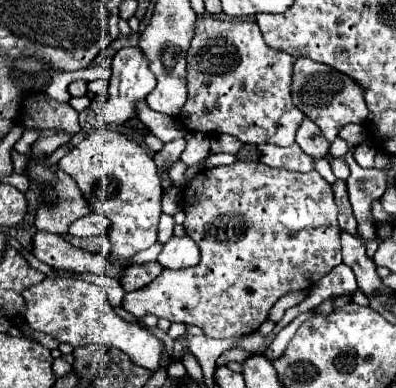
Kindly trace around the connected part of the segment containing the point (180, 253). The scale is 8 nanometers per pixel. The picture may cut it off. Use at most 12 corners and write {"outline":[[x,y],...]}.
{"outline":[[173,237],[157,261],[167,269],[199,263],[199,247],[191,237]]}

